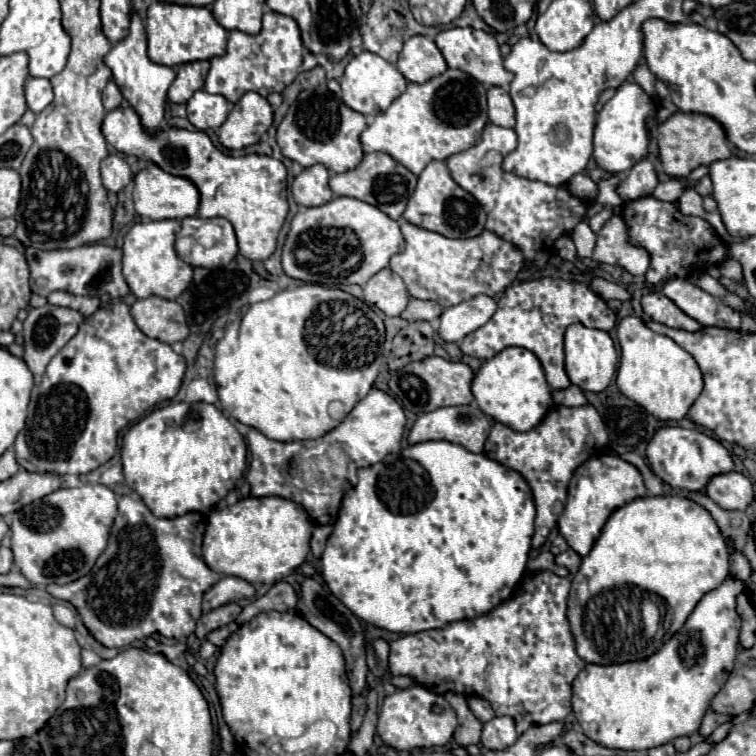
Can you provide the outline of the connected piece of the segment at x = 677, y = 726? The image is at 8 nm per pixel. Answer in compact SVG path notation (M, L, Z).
M727 578L719 588L705 594L687 618L685 626L647 660L625 662L619 666L587 664L572 684L571 699L573 714L581 724L585 736L607 748L649 750L655 746L663 746L679 736L697 732L711 698L721 690L733 670L741 628L741 620L735 612L735 596L741 590L745 590L745 584L741 580Z

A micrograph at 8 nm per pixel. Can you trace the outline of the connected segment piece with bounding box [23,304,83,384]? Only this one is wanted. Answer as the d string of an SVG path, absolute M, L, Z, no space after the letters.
M45 304L41 308L31 308L27 318L23 320L23 360L29 366L29 370L35 376L35 384L41 382L43 372L51 358L77 334L79 324L83 322L83 316L75 310L61 308L61 306L51 306Z

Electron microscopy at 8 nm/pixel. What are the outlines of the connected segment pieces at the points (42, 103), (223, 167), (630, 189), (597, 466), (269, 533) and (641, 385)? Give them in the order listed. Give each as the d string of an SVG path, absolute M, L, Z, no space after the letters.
M29 78L25 84L25 98L27 98L27 106L39 114L43 112L51 102L53 102L53 90L49 80L45 78Z
M119 106L105 114L101 124L101 132L105 140L119 152L139 156L143 160L151 160L169 174L189 178L201 194L199 216L227 218L237 234L239 254L249 260L267 260L277 248L277 236L285 224L289 214L287 204L287 172L285 166L269 156L249 154L249 156L227 156L219 152L205 132L189 132L169 128L165 132L157 132L149 136L141 124L139 116L131 106Z
M647 156L643 162L637 162L627 178L619 184L619 194L623 200L627 198L639 198L639 194L651 194L657 186L657 174L651 162L651 156Z
M609 454L589 458L575 470L569 482L569 498L563 514L559 516L559 532L579 556L585 556L591 550L593 542L597 540L609 514L619 506L643 496L647 496L643 476L633 464L619 456Z
M245 498L233 506L208 514L203 536L203 560L225 576L237 576L251 584L275 584L299 568L309 554L313 524L301 504L285 498Z
M625 316L617 324L617 338L621 346L617 386L621 394L643 406L659 420L685 418L703 390L703 374L695 358L671 338L649 330L637 316Z

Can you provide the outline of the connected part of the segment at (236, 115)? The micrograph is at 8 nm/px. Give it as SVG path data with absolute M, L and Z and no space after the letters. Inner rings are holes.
M257 92L245 94L219 128L219 142L227 150L243 150L257 144L273 124L273 108Z

